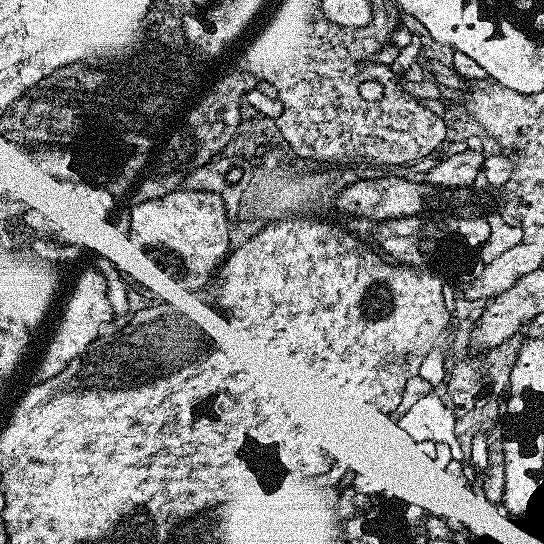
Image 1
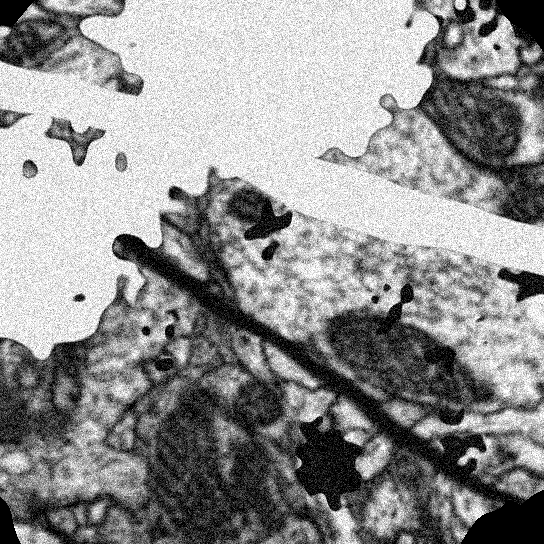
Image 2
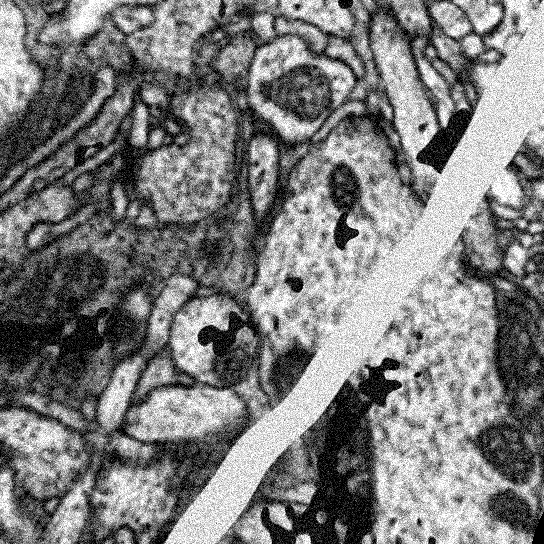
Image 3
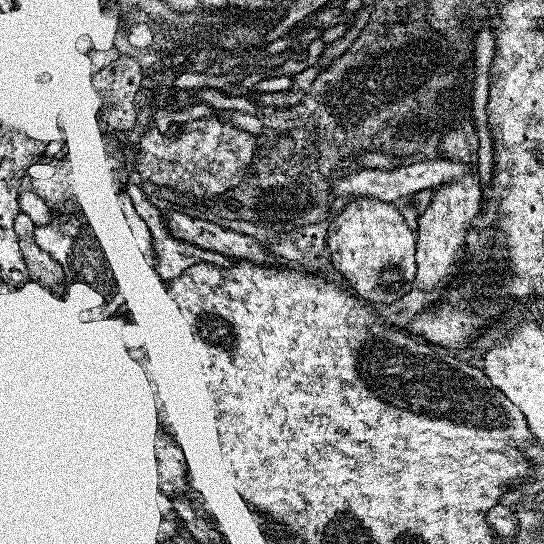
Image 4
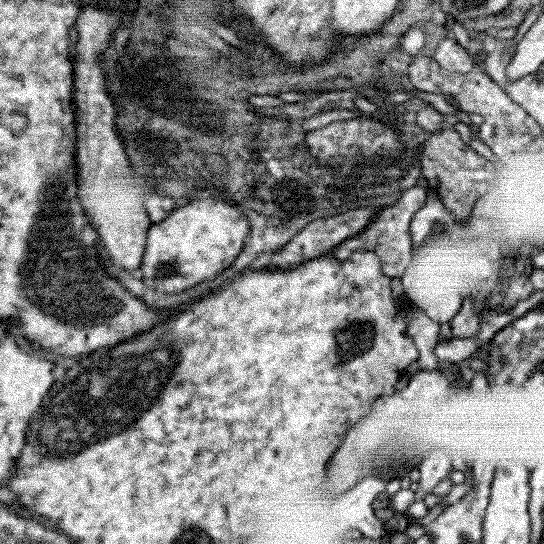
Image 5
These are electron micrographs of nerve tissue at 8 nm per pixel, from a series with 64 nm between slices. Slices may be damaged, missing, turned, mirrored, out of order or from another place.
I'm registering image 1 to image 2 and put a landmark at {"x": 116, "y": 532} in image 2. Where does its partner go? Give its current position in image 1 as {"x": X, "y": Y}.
{"x": 177, "y": 0}

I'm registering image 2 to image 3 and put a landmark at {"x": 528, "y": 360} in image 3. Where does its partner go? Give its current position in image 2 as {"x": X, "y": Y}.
{"x": 484, "y": 119}

